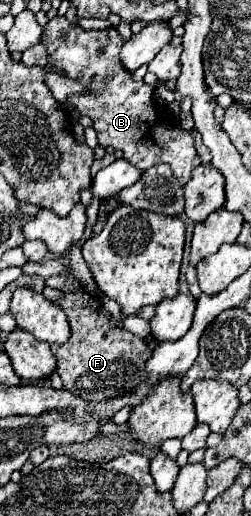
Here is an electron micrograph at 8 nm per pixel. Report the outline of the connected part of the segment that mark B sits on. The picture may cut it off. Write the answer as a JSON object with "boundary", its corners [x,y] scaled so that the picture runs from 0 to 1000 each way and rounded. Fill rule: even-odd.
{"boundary":[[[219,31],[171,62],[163,85],[179,85],[195,97],[203,128],[259,136],[275,151],[315,155],[347,171],[339,182],[267,190],[267,202],[378,233],[371,248],[386,256],[394,279],[490,291],[490,306],[562,329],[657,314],[681,322],[721,357],[761,345],[761,329],[801,318],[769,264],[745,252],[641,233],[625,225],[633,209],[610,190],[610,167],[538,159],[522,143],[482,136],[474,97],[490,81],[458,54],[339,62],[323,50],[275,47],[251,31]]]}

